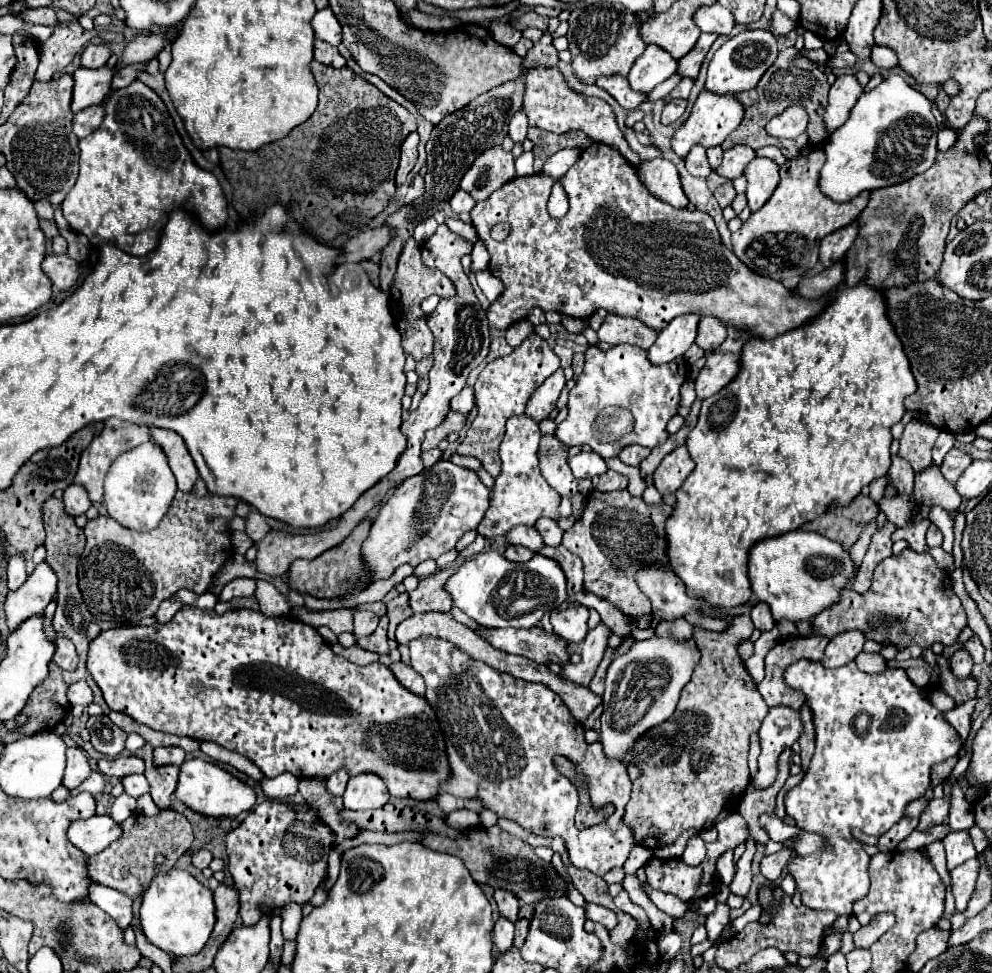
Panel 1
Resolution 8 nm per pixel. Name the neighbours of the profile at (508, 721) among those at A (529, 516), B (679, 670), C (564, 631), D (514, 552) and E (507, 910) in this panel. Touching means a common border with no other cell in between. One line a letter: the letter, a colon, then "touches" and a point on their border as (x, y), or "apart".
A: apart
B: touches (606, 753)
C: apart
D: apart
E: apart

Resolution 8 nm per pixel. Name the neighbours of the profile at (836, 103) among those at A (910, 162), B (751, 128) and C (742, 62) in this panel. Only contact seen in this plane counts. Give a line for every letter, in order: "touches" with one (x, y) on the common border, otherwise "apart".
A: touches (848, 114)
B: touches (823, 113)
C: apart

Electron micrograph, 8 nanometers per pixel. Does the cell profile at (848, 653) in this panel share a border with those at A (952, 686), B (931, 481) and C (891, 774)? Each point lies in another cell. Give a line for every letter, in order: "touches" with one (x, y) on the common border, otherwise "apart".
A: apart
B: apart
C: touches (834, 668)

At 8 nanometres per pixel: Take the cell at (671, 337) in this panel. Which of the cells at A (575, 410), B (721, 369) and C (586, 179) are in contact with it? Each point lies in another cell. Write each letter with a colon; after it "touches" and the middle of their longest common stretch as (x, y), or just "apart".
A: touches (660, 364)
B: apart
C: touches (678, 316)

